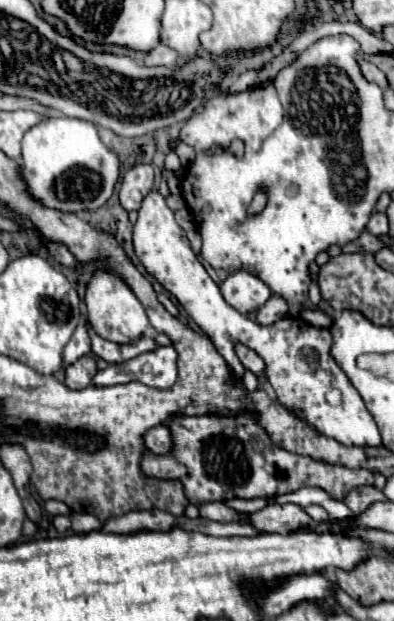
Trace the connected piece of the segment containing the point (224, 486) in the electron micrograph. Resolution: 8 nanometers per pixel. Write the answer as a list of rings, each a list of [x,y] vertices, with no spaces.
[[[240,411],[226,417],[174,417],[168,429],[172,435],[172,451],[168,455],[154,455],[152,451],[144,451],[140,471],[144,477],[180,481],[188,501],[194,505],[200,505],[202,501],[224,501],[232,497],[254,499],[284,495],[300,487],[322,487],[332,497],[342,499],[346,491],[374,483],[374,471],[370,469],[348,469],[344,465],[318,461],[278,447],[268,437],[266,429],[260,427],[258,413],[254,411]]]

